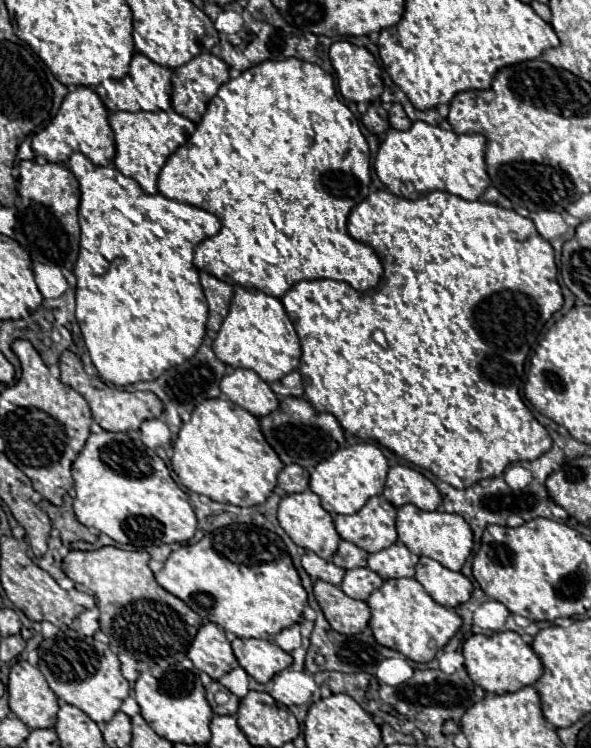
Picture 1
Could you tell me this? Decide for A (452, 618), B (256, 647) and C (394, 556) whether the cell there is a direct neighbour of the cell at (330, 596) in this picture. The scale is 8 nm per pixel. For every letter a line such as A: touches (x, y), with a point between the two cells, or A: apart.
A: touches (370, 613)
B: apart
C: apart

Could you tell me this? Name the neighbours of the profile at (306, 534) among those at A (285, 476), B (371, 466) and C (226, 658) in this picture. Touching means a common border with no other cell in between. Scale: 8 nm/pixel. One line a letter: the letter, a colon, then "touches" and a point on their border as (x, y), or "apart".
A: touches (295, 492)
B: touches (320, 502)
C: apart

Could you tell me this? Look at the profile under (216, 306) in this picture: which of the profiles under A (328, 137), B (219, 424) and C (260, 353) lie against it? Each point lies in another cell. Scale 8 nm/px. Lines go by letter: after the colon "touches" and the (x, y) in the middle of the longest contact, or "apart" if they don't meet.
A: touches (216, 277)
B: apart
C: touches (228, 309)

